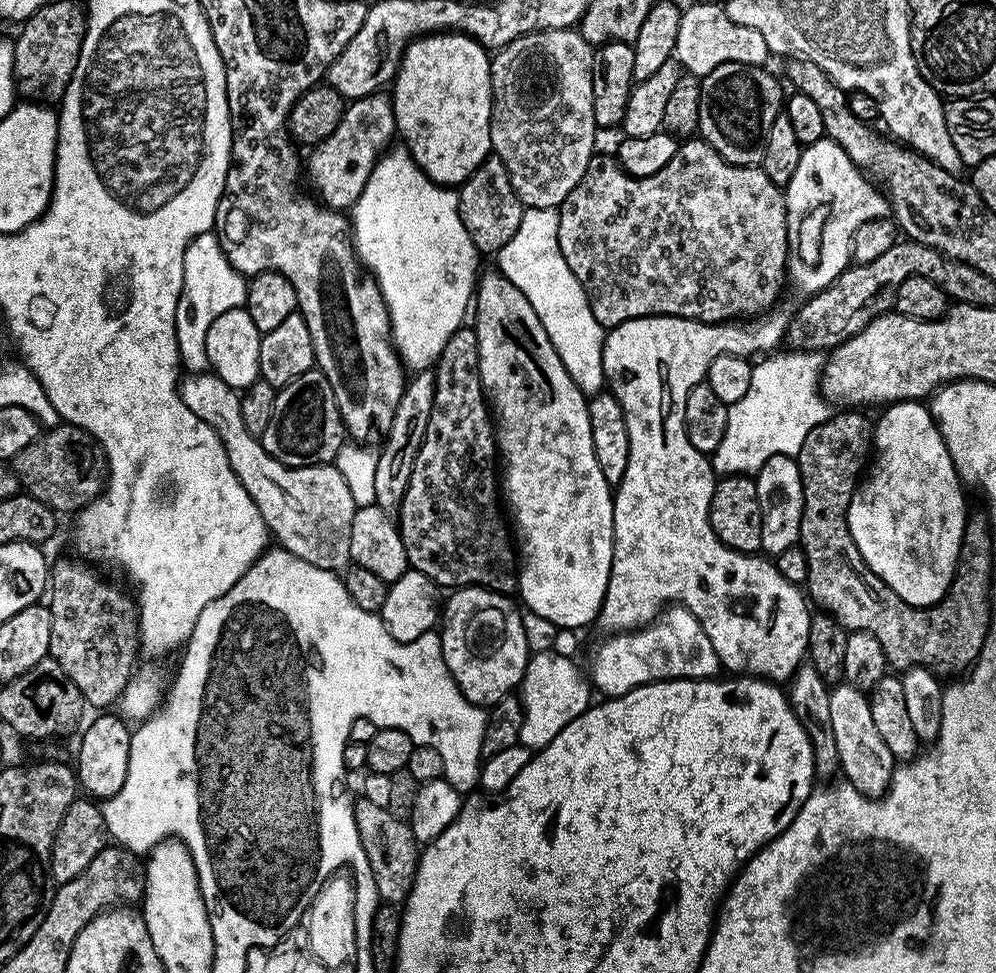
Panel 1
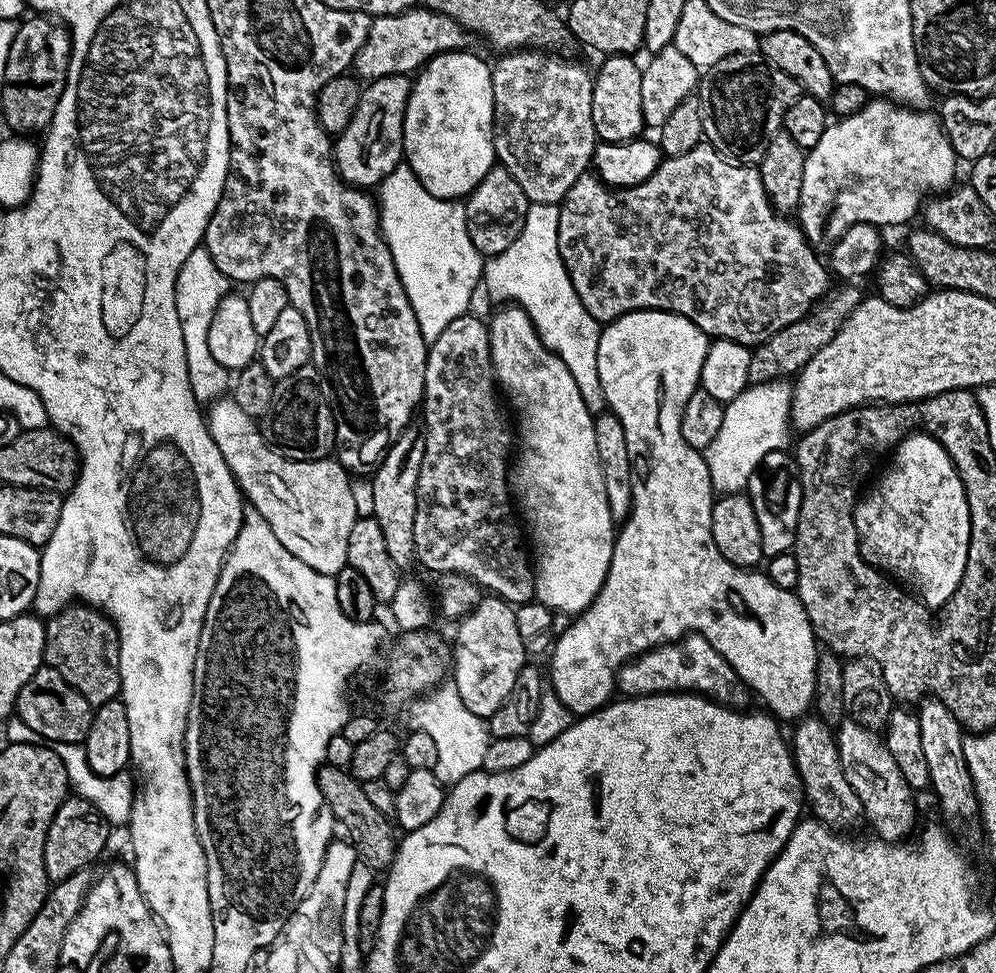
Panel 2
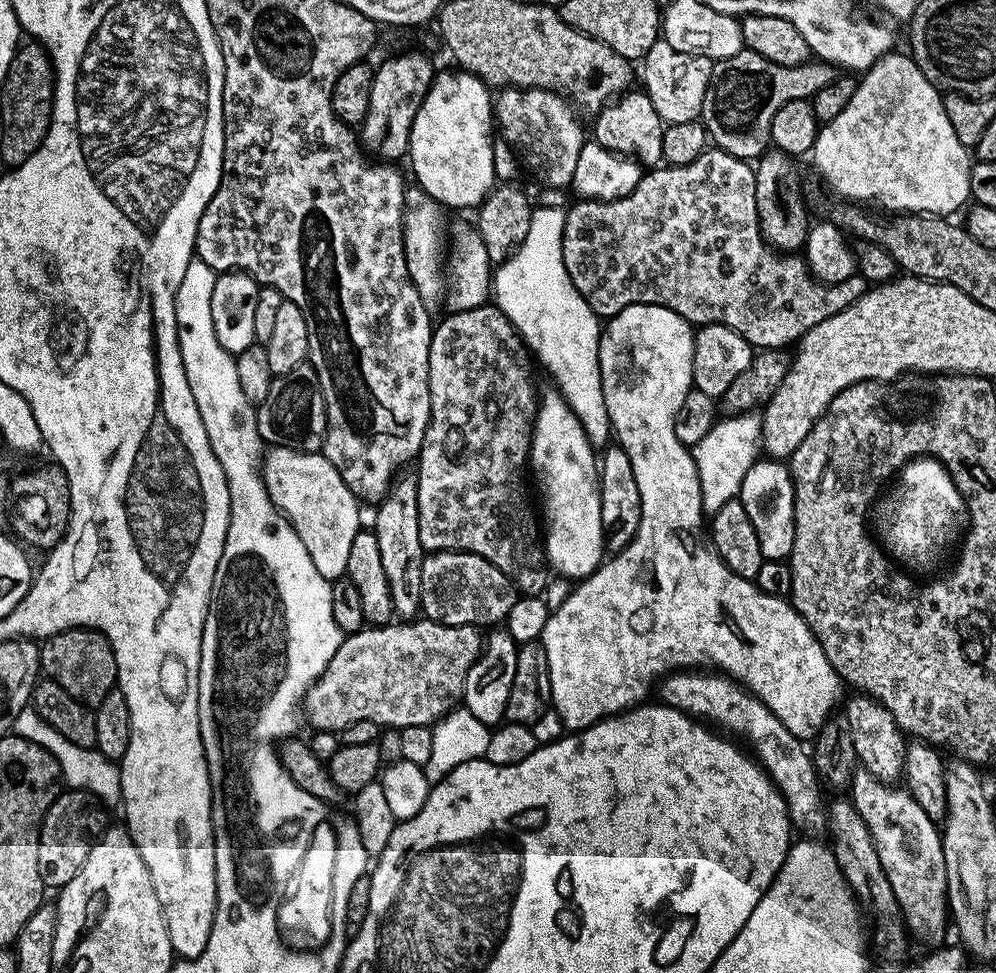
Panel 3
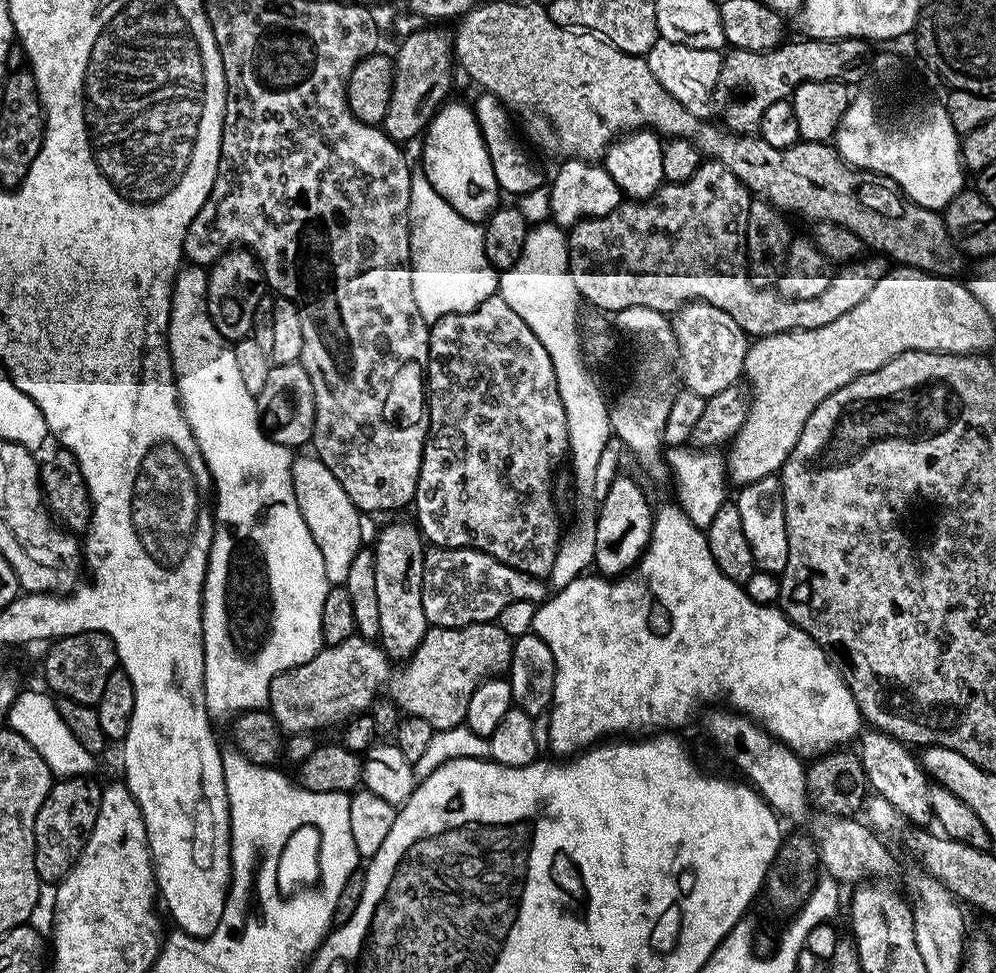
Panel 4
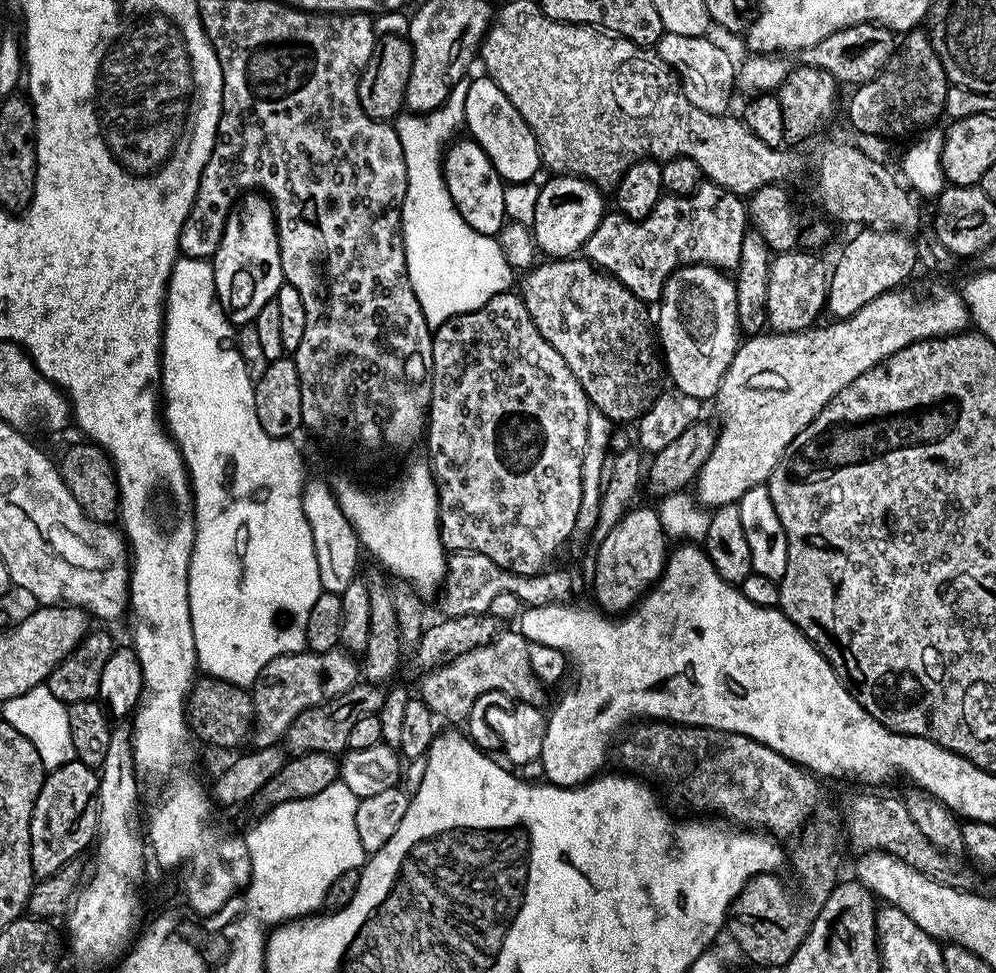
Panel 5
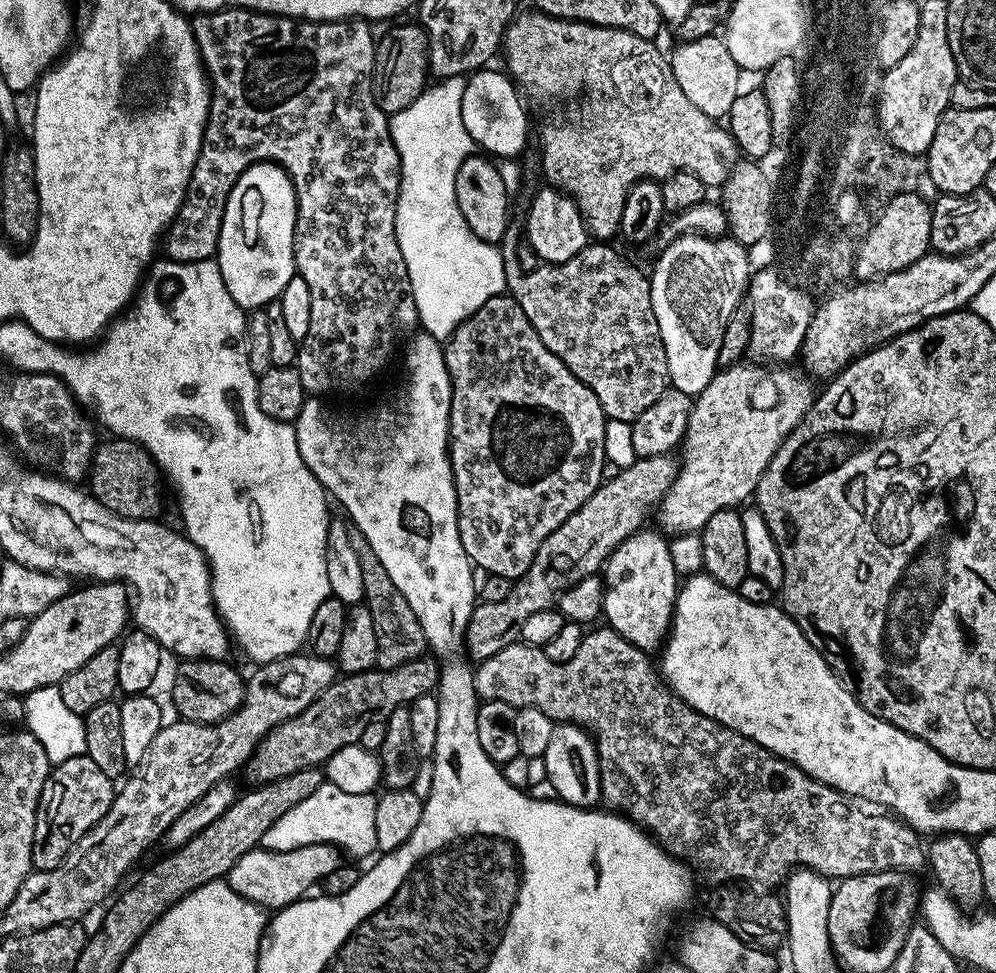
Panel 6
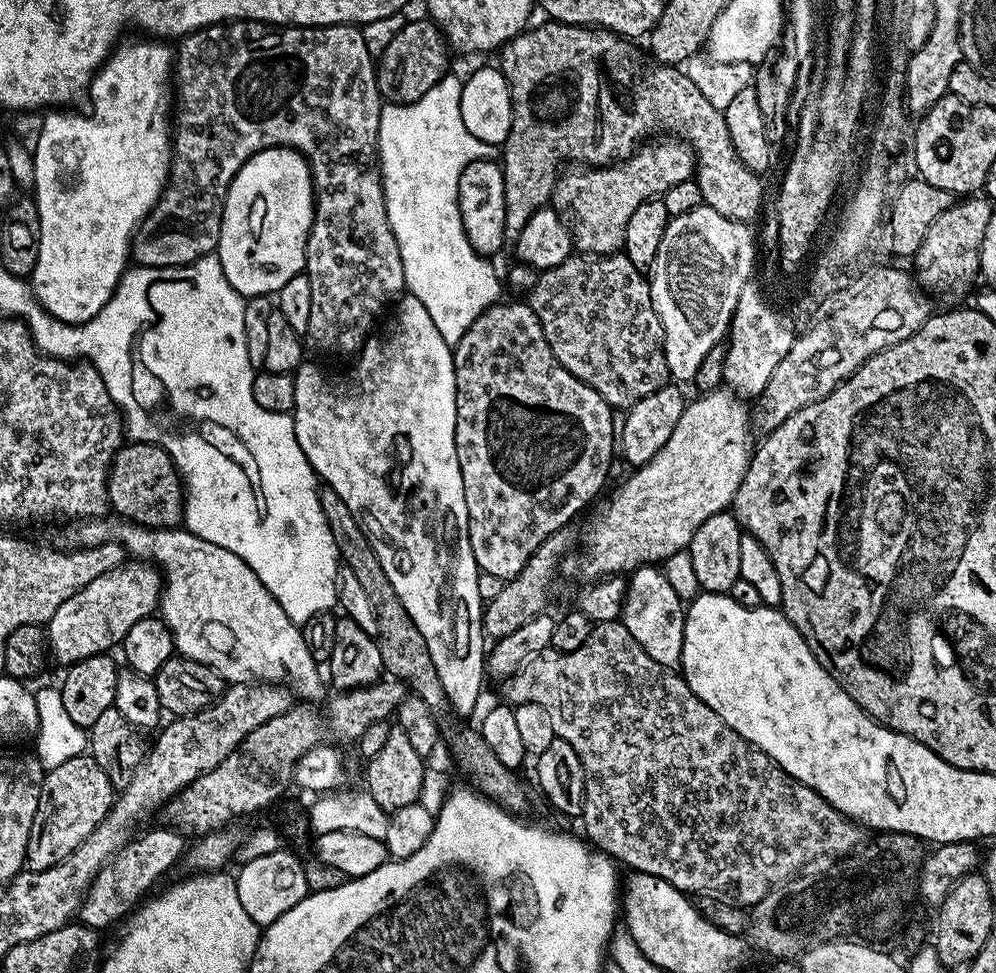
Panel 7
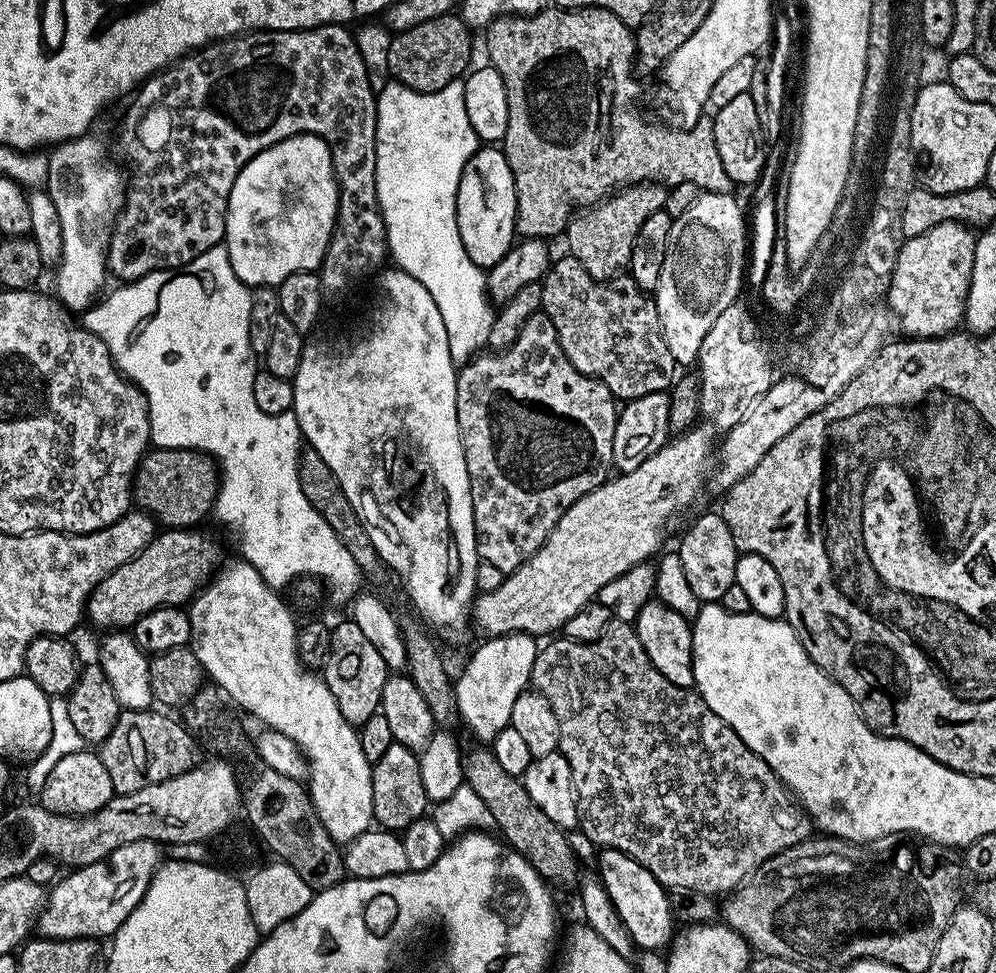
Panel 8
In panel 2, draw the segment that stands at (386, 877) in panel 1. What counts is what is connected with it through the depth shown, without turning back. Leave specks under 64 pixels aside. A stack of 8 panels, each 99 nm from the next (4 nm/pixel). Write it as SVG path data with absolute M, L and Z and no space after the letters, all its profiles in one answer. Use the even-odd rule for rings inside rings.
M325 763L316 770L316 781L324 795L324 802L332 811L332 819L337 825L345 828L347 839L356 848L357 857L373 870L391 868L396 857L398 828L382 810L377 810L366 798L363 783L352 775L351 771L335 768Z

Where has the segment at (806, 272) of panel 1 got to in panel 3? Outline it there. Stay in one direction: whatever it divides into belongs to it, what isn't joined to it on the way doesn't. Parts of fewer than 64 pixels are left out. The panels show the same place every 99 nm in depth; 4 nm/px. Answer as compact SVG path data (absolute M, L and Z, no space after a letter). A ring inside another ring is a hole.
M899 50L878 58L878 62L859 77L854 98L846 102L846 110L817 131L810 160L816 163L816 172L824 179L825 186L840 196L836 198L844 202L867 202L892 214L948 218L953 215L951 212L963 209L972 194L970 174L974 160L969 149L958 142L954 126L950 126L950 118L946 118L941 89L928 81L911 55L904 53L903 56Z

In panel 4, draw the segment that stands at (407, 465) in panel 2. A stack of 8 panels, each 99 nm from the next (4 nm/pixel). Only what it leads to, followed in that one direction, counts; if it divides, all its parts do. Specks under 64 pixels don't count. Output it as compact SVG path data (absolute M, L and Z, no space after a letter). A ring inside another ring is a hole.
M415 523L388 524L379 529L374 545L374 583L378 594L378 643L392 662L413 656L428 633L426 610L422 610L422 562L425 541Z

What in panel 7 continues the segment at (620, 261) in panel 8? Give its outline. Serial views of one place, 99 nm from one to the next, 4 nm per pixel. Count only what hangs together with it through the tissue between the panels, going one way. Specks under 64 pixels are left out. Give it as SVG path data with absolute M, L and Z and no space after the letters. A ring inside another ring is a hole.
M667 139L661 144L644 144L641 148L639 145L619 162L607 166L572 166L556 177L550 207L568 225L577 253L592 258L619 253L634 210L638 210L642 202L663 197L670 186L693 179L692 149L679 139Z

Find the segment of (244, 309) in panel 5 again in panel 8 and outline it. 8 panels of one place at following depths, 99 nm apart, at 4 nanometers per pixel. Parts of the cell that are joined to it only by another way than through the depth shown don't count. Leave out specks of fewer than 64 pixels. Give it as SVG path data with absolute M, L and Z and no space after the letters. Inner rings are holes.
M307 134L303 136L291 136L274 146L270 146L266 150L262 150L253 160L246 162L246 166L240 171L238 178L234 182L234 186L230 190L228 217L226 218L226 226L224 227L223 243L230 254L230 266L234 266L234 274L238 274L241 282L249 286L278 286L286 278L290 278L290 274L316 272L324 262L324 255L332 241L332 234L336 231L336 215L338 214L339 205L340 186L336 182L336 171L332 165L332 151L328 149L328 143L322 137Z

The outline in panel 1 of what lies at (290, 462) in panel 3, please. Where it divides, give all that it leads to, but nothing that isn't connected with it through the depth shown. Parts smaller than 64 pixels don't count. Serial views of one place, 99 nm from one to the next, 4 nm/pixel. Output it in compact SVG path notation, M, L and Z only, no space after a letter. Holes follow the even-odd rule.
M211 370L185 375L180 382L180 397L182 402L186 402L186 406L190 406L190 411L198 414L198 418L202 422L206 422L206 426L210 426L220 435L220 441L226 450L226 458L230 458L230 466L234 470L238 482L242 482L242 486L246 486L246 494L250 494L250 498L258 506L275 543L290 554L319 568L329 570L347 568L352 559L350 526L354 522L357 506L354 498L351 497L346 479L337 468L332 464L291 468L278 462L264 449L263 443L254 434L250 434L250 430L246 430L246 422L242 422L241 393L226 382L222 382L222 378L218 378Z

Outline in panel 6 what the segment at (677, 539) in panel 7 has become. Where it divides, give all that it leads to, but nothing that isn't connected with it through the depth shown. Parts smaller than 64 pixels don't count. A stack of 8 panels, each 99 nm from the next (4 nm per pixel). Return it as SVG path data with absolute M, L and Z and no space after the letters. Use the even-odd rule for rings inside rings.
M741 362L739 364L733 364L730 368L720 368L717 371L716 377L710 382L710 386L706 386L706 390L702 390L699 396L695 397L692 413L690 414L690 422L688 423L688 429L684 432L684 439L682 441L682 453L684 452L684 458L679 461L679 472L673 485L670 486L668 493L665 494L664 499L660 501L658 505L658 513L660 512L660 524L659 527L668 534L679 534L681 532L694 532L699 533L705 526L706 522L710 522L710 518L714 518L714 514L718 514L718 510L723 508L736 508L743 505L744 499L751 497L756 491L756 484L762 478L762 474L766 470L766 466L770 462L770 458L774 458L774 454L780 448L780 443L784 441L785 436L789 436L795 428L800 425L800 419L808 413L809 408L812 406L814 399L814 391L812 392L813 381L809 379L807 375L801 374L799 371L791 372L791 367L788 366L776 366L771 372L771 367L765 366L760 362Z

